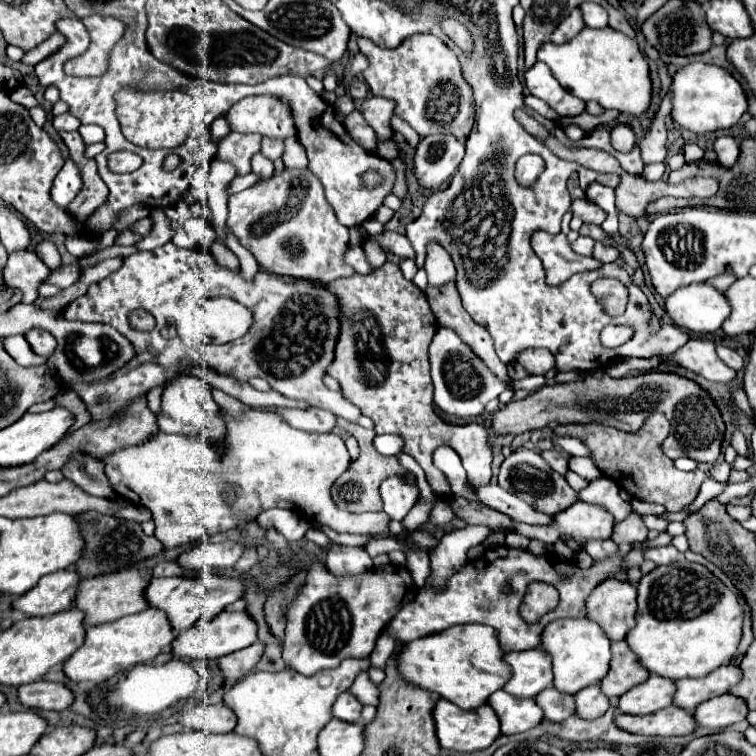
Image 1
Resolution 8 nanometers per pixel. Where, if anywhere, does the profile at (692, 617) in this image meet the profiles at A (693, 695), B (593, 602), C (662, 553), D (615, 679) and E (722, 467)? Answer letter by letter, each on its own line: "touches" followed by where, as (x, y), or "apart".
A: touches (704, 675)
B: touches (636, 611)
C: touches (669, 563)
D: touches (637, 656)
E: apart

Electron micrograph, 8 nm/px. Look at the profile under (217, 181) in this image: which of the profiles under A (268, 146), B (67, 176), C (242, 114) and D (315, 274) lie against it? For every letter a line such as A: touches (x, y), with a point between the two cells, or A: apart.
A: apart
B: apart
C: apart
D: touches (227, 209)

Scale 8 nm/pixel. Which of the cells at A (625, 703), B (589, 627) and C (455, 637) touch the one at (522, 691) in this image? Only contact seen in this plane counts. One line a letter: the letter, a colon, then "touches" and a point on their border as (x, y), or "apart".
A: apart
B: touches (551, 664)
C: touches (510, 667)

